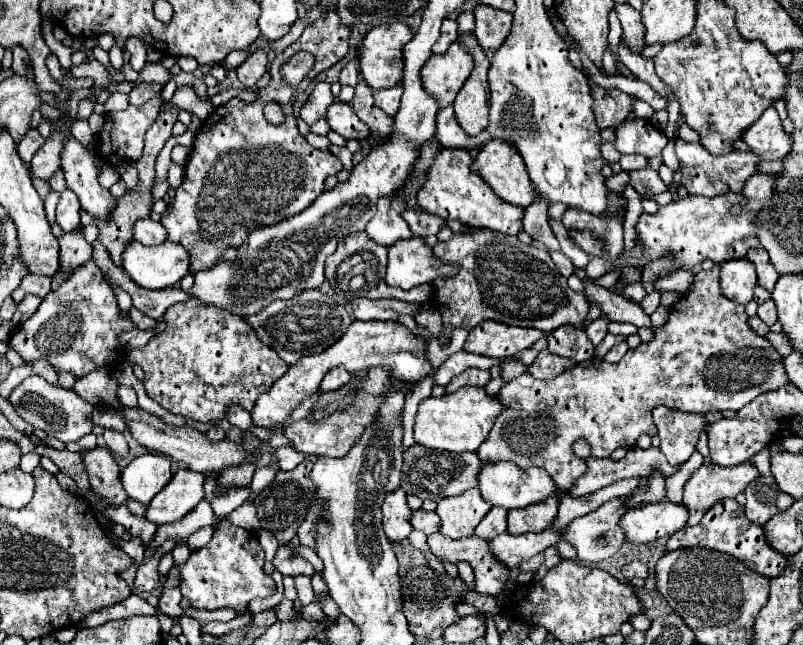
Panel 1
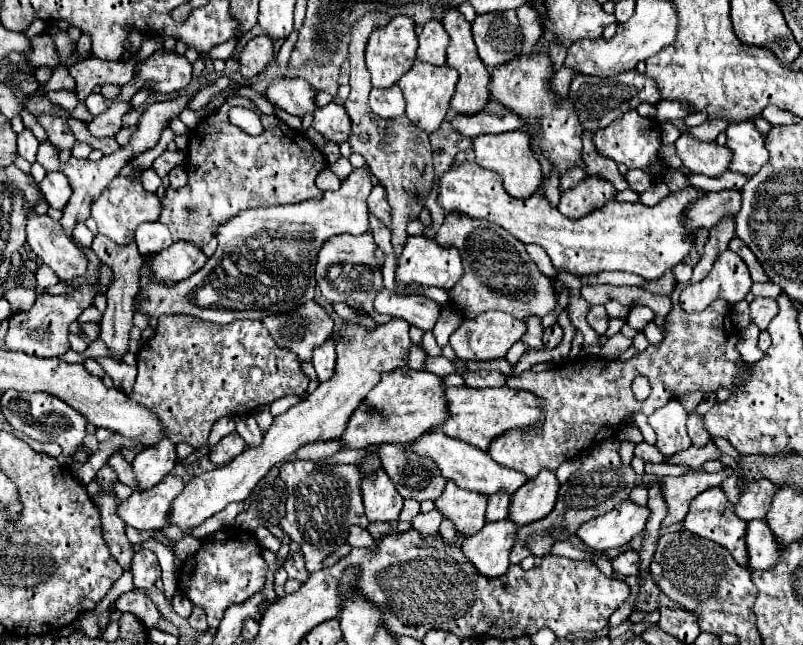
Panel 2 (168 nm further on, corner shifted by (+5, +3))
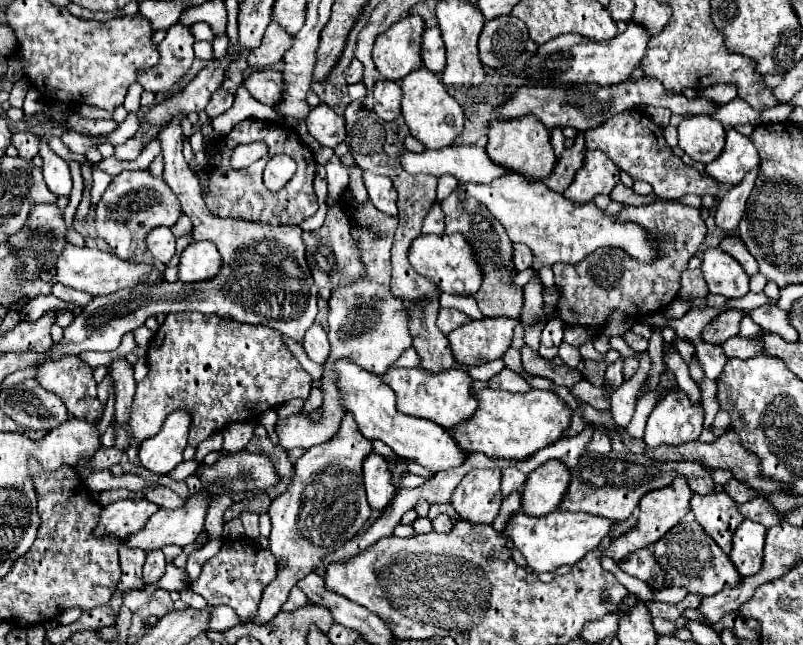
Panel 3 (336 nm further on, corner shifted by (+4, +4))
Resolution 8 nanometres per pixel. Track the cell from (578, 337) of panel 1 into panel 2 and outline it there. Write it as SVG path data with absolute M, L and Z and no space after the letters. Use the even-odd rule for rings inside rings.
M555 323L555 325L551 325L551 327L547 327L543 331L543 345L553 349L553 347L557 347L561 343L561 337L563 337L563 329Z

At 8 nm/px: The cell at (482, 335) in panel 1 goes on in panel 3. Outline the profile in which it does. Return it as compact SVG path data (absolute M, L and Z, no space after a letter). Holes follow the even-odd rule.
M482 318L458 326L448 334L454 360L478 366L502 358L518 324L518 318Z

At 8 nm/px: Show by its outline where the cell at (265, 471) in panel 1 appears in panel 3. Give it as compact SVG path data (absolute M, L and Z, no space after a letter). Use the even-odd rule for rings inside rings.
M152 550L146 556L144 562L144 584L158 584L158 580L164 576L164 568L166 568L166 560L164 554L160 550Z

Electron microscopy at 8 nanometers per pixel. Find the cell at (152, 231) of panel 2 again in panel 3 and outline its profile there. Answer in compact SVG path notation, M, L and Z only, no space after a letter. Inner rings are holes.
M158 226L158 228L150 230L150 234L146 236L146 246L148 246L148 252L164 264L176 254L174 234L166 226Z

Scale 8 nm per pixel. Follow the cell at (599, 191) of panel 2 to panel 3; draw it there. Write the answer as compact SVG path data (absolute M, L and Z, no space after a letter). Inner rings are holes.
M592 150L586 152L586 160L582 170L578 170L574 182L568 186L564 196L574 204L592 202L598 194L610 194L618 184L620 170L612 160L608 160L602 152Z

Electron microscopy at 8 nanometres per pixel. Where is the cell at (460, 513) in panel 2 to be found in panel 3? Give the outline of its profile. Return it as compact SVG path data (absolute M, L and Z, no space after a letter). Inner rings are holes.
M472 470L454 488L450 504L462 520L472 524L492 524L500 504L500 470Z

